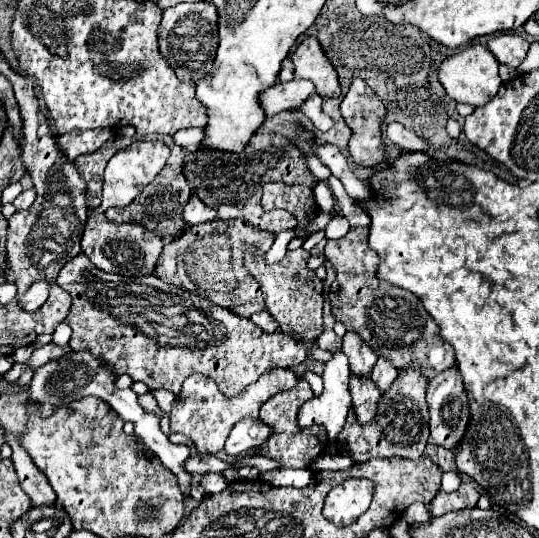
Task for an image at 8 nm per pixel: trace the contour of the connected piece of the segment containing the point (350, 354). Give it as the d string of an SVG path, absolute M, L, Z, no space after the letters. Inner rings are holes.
M347 332L343 336L343 352L349 358L351 374L359 378L371 376L373 364L377 362L377 354L357 336L357 332Z

